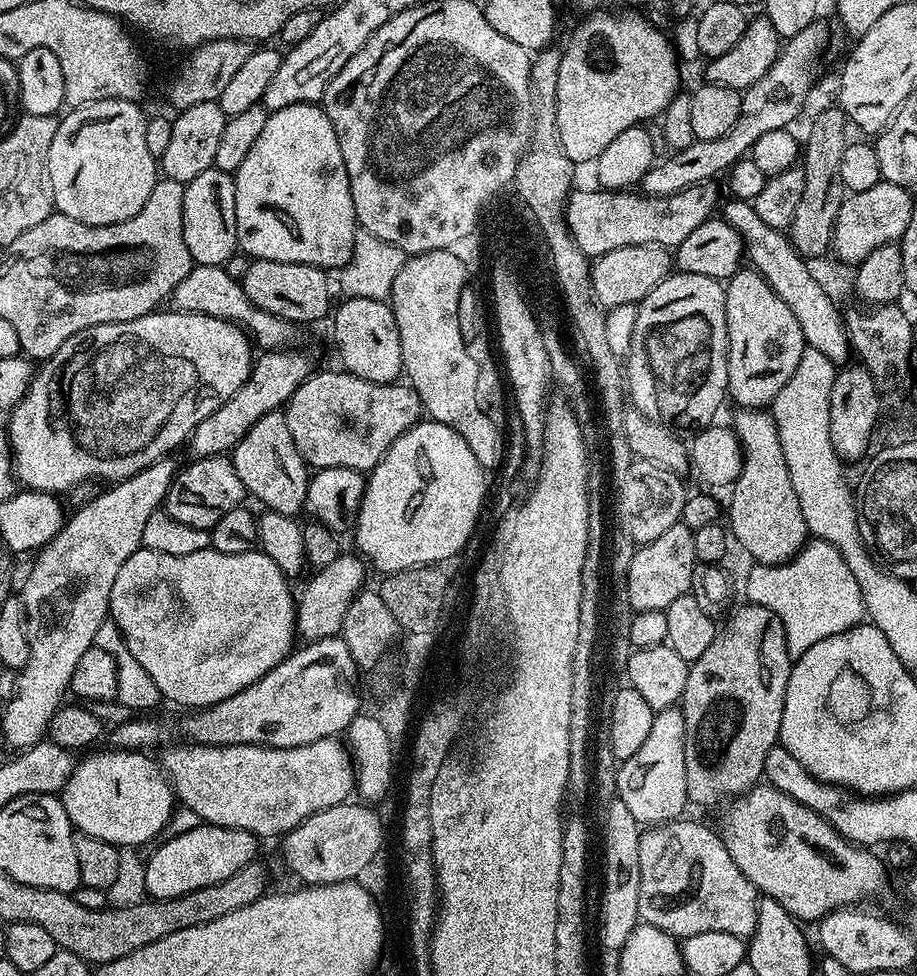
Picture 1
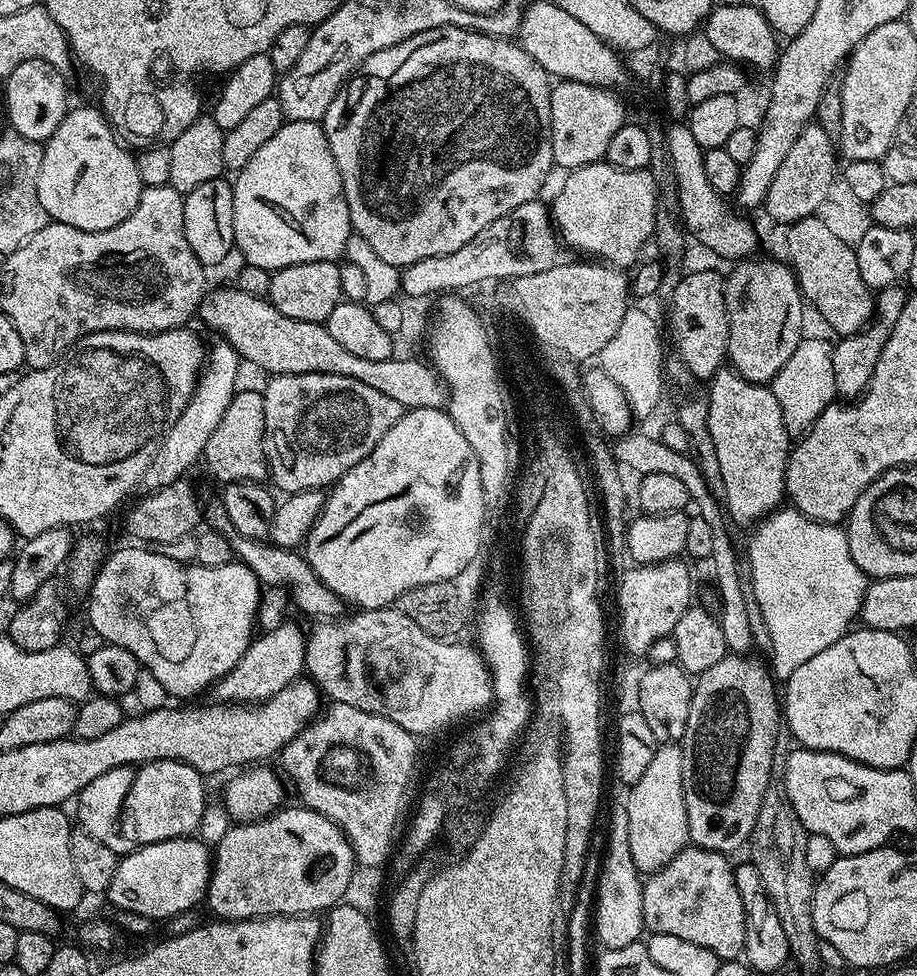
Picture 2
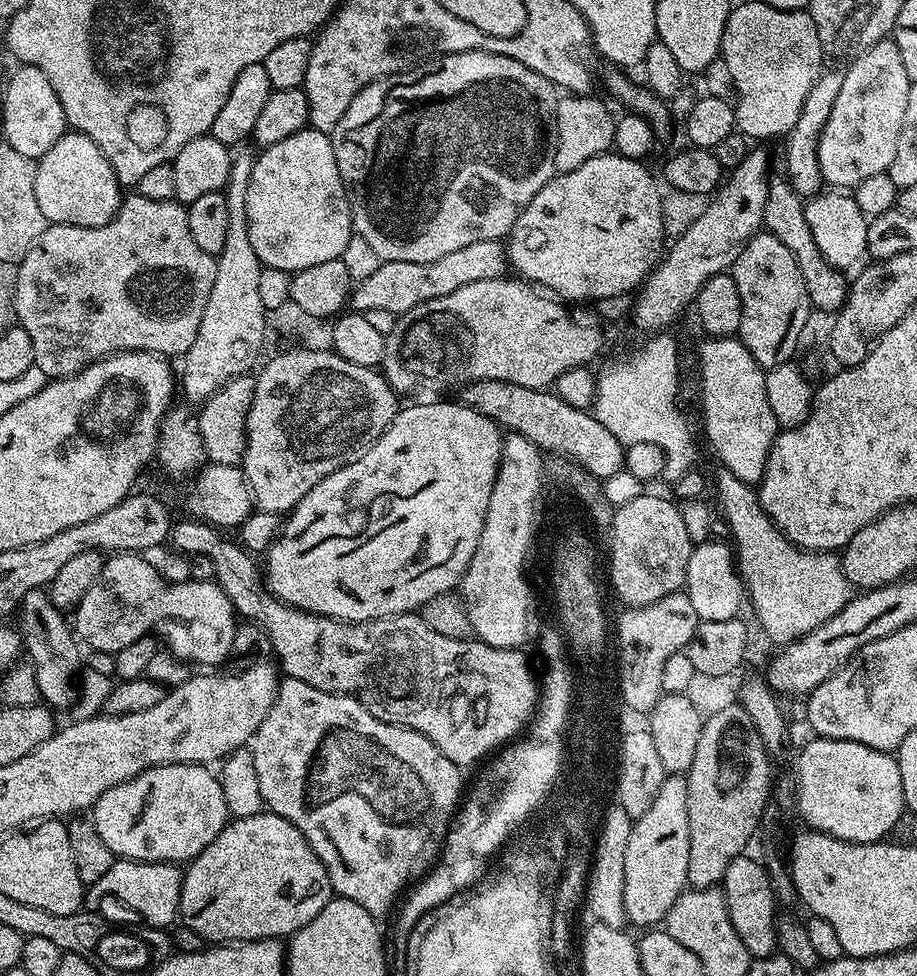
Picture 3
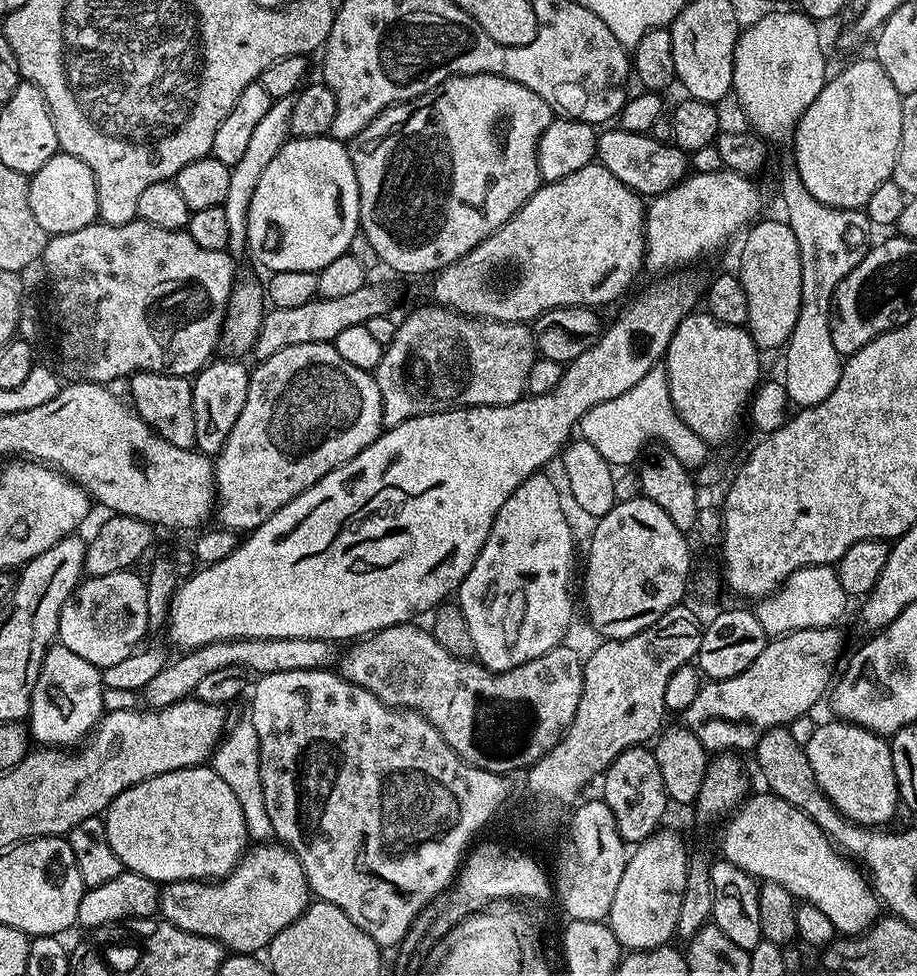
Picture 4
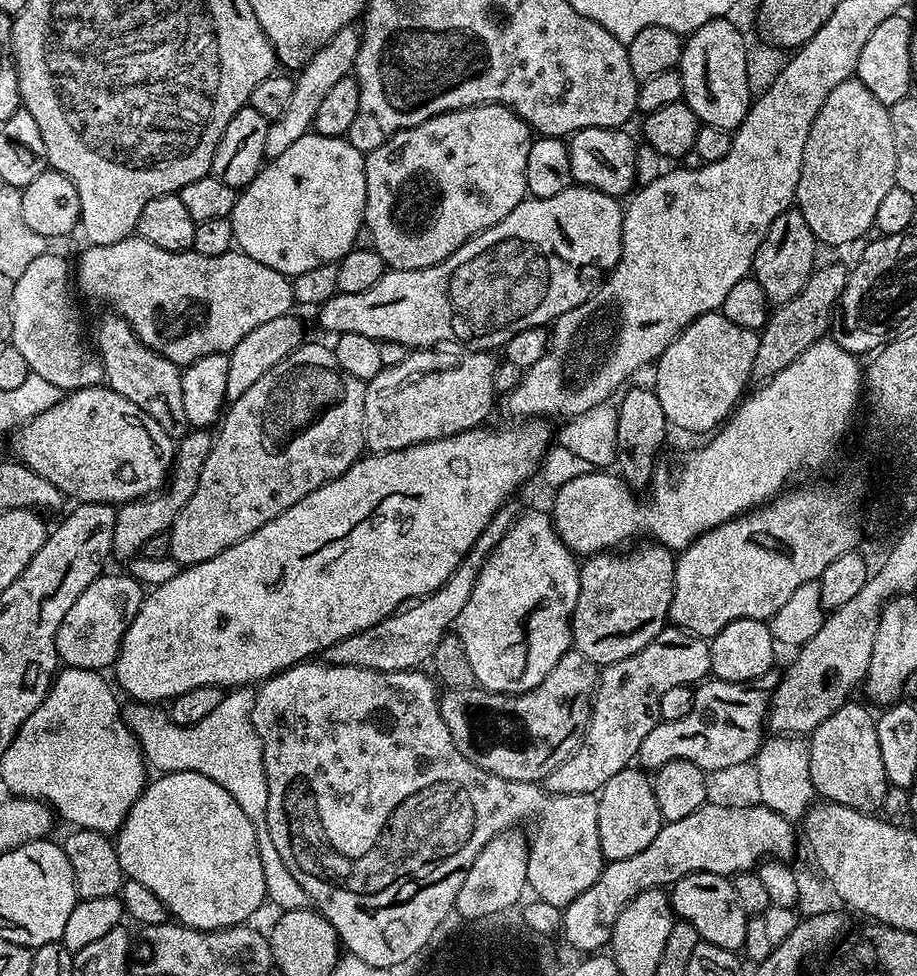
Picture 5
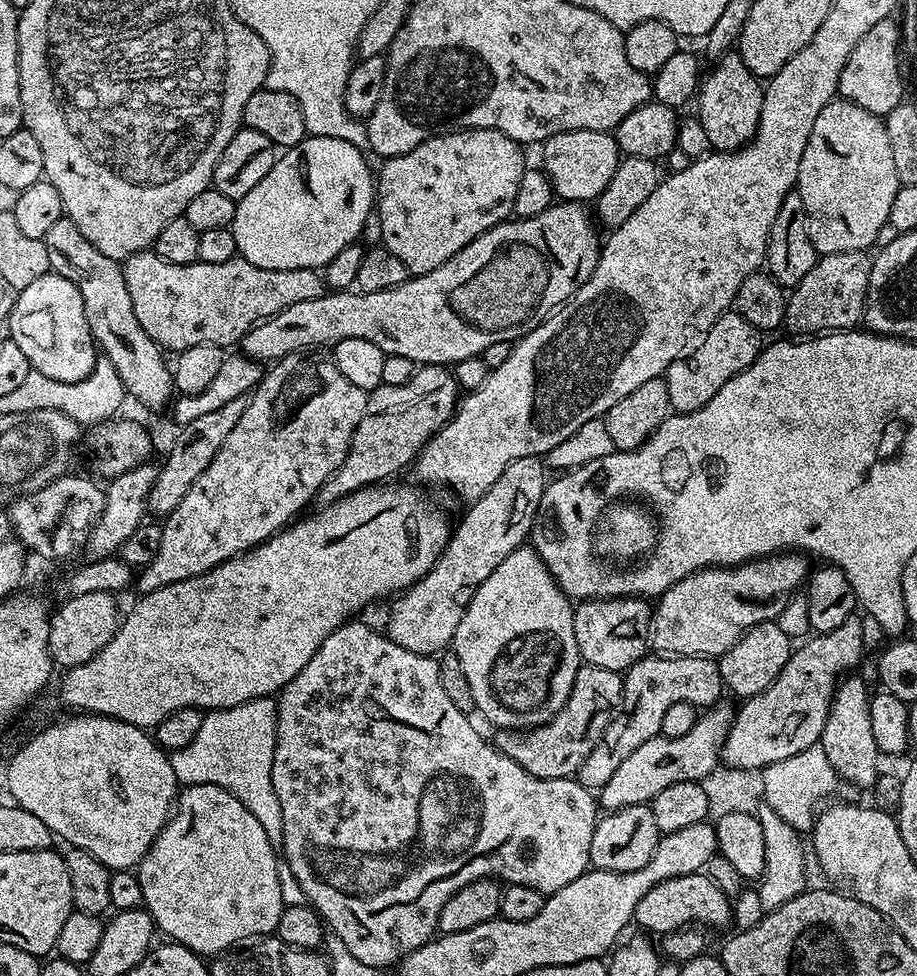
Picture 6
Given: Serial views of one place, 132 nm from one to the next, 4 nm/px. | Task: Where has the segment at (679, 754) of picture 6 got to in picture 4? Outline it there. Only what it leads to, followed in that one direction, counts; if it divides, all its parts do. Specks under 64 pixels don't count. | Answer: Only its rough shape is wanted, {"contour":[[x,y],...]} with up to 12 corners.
{"contour":[[836,626],[769,639],[682,713],[710,754],[809,715],[844,652]]}

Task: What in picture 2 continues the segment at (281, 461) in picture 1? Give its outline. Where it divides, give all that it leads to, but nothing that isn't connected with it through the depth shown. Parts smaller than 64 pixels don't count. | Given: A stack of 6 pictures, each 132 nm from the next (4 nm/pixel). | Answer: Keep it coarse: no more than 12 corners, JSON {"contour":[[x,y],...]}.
{"contour":[[237,391],[202,457],[220,482],[269,479],[263,391]]}

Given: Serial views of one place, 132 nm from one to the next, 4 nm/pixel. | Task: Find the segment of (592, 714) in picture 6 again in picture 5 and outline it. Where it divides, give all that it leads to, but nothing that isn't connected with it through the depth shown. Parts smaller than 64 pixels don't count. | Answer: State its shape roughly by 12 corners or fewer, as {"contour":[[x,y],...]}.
{"contour":[[569,650],[533,692],[439,697],[454,746],[542,782],[582,742],[597,665]]}

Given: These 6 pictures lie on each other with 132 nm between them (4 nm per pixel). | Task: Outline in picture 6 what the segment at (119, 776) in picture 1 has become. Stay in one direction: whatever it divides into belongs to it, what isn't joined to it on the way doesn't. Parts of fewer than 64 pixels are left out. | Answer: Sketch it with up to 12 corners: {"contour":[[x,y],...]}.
{"contour":[[213,784],[179,789],[135,874],[169,941],[271,936],[277,849]]}

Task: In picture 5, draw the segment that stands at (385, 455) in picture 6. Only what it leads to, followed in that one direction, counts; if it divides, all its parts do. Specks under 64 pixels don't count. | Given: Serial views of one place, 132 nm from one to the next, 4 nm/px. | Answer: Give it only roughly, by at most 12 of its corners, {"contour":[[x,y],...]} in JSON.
{"contour":[[417,348],[364,389],[364,447],[481,427],[488,350]]}

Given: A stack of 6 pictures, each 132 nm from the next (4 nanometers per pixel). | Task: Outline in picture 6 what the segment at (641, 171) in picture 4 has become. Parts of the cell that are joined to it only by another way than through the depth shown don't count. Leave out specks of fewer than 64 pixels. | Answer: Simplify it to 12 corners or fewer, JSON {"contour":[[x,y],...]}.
{"contour":[[612,132],[543,141],[542,167],[564,202],[595,202],[622,153]]}

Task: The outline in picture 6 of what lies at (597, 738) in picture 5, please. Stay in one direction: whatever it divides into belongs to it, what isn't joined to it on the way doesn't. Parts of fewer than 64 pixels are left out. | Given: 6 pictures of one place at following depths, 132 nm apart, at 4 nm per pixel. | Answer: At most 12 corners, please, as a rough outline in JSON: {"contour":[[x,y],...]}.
{"contour":[[645,654],[575,779],[599,790],[674,702],[725,691],[710,656]]}

